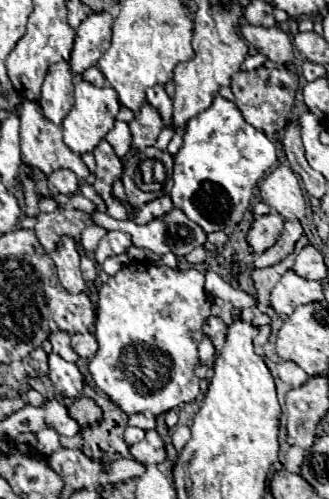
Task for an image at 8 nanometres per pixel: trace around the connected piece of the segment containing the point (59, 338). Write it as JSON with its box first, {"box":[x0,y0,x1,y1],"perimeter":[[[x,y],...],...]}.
{"box":[50,332,80,362],"perimeter":[[[52,332],[50,342],[52,342],[54,352],[60,354],[66,362],[76,362],[76,360],[80,358],[80,356],[70,348],[70,334],[66,334],[66,332]]]}

